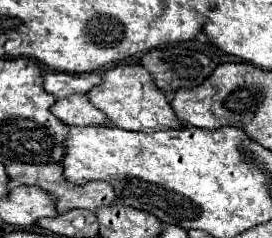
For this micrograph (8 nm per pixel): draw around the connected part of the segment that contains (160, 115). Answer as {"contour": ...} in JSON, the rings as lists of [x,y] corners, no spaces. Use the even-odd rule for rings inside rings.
{"contour":[[[119,65],[103,75],[103,83],[87,93],[89,101],[101,109],[117,127],[131,131],[163,131],[163,129],[179,129],[185,127],[181,119],[175,115],[169,105],[167,95],[155,87],[151,73],[147,73],[141,65]]]}

